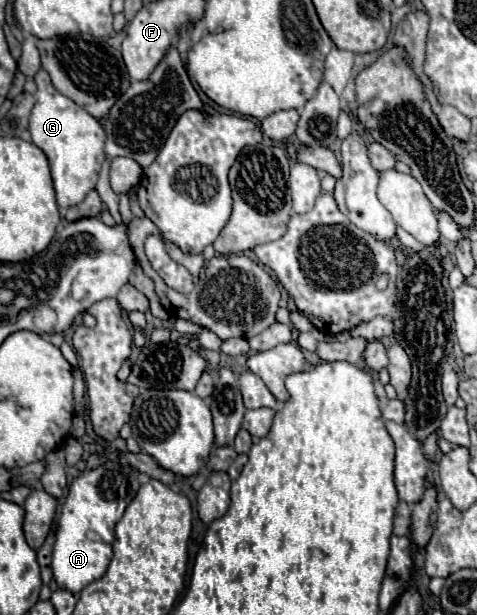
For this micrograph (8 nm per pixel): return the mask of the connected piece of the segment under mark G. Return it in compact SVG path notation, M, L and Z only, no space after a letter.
M46 70L34 76L38 86L34 98L36 104L30 116L32 142L46 154L50 162L50 172L54 180L56 202L60 208L76 206L86 198L86 194L96 186L100 166L104 162L104 140L106 134L96 118L92 118L84 108L74 104L70 98L62 96L50 82Z

